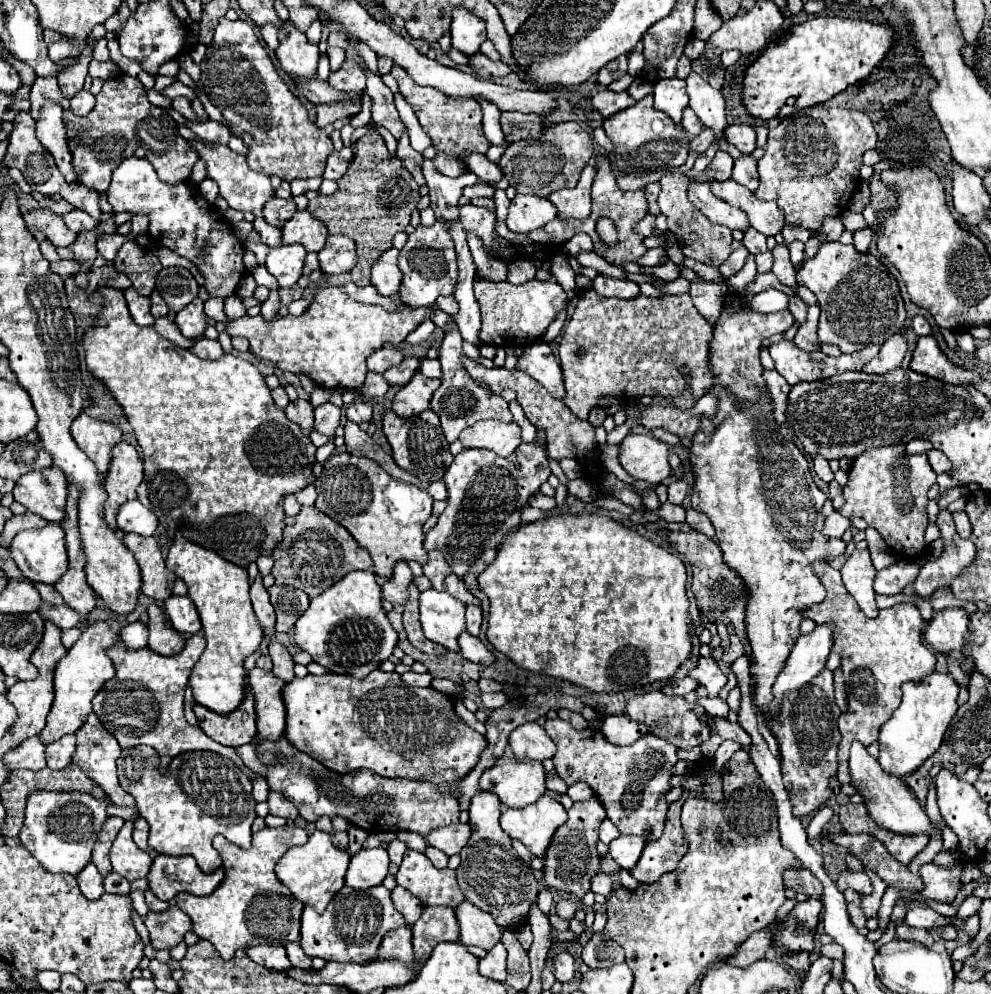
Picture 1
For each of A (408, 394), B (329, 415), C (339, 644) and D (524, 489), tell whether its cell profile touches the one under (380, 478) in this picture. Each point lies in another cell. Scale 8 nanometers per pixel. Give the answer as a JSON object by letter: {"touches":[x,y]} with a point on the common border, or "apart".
{"A":"apart","B":"apart","C":{"touches":[375,574]},"D":{"touches":[423,543]}}

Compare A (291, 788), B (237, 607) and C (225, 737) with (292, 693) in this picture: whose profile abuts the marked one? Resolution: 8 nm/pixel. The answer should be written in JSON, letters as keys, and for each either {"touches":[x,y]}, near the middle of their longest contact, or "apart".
{"A":{"touches":[356,770]},"B":"apart","C":"apart"}

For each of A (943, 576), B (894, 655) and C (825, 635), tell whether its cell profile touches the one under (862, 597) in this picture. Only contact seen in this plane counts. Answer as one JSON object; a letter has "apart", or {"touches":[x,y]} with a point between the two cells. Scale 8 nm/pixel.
{"A":"apart","B":{"touches":[856,600]},"C":"apart"}

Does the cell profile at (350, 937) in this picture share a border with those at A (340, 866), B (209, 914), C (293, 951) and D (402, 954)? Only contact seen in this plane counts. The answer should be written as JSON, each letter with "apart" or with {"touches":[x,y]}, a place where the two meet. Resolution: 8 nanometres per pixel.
{"A":{"touches":[326,906]},"B":{"touches":[300,924]},"C":{"touches":[304,950]},"D":{"touches":[384,936]}}

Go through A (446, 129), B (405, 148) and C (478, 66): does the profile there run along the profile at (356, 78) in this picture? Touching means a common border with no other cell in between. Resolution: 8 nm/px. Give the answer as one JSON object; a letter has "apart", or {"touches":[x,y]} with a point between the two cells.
{"A":"apart","B":"apart","C":"apart"}

